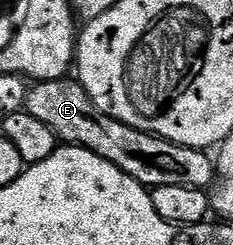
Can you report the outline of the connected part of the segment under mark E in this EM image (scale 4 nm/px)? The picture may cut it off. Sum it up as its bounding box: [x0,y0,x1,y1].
[25,77,217,191]

